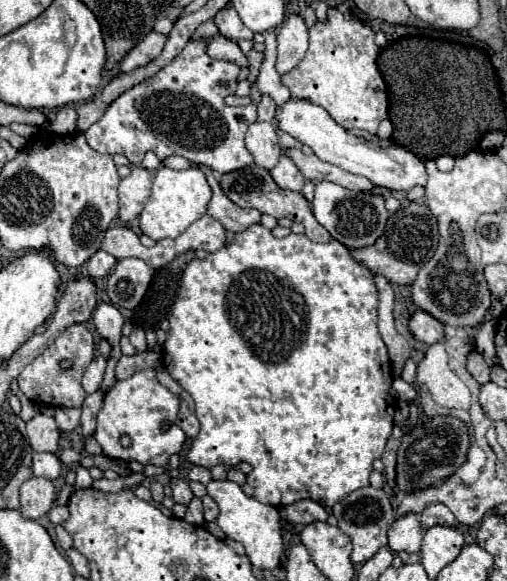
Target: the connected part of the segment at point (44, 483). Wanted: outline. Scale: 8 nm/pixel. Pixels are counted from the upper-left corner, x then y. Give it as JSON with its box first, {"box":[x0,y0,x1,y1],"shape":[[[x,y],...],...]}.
{"box":[21,477,55,519],"shape":[[[33,477],[21,485],[21,513],[25,519],[39,519],[55,503],[55,487],[45,477]]]}

